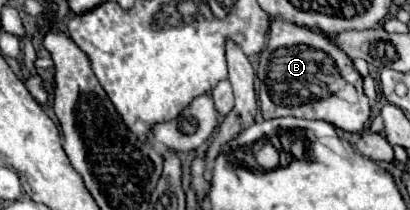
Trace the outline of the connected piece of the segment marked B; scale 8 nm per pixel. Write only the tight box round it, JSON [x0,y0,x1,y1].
[257,20,371,132]

